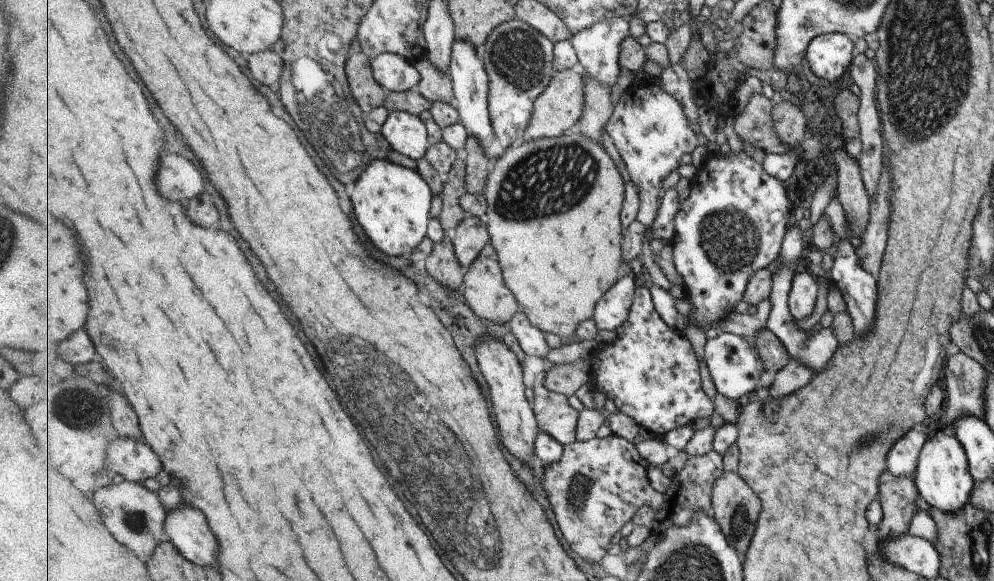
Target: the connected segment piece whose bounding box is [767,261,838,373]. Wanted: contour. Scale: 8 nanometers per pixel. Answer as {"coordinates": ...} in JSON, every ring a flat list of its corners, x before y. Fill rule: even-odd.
{"coordinates":[[803,262,794,266,785,266,785,264,779,264,777,266,777,270,775,270,775,274,773,275,772,294,770,297,773,308,769,320,767,320,767,326,776,336,781,338,792,359,801,362,801,364,805,364,807,368,811,368,814,373,817,373,819,370,823,370,825,364,831,360,831,356,833,356,833,352,835,352,838,343,830,327,821,327,817,332,809,332,801,330,795,324,795,319,791,314,791,310,789,310,789,294,791,293,795,276,801,270]]}

